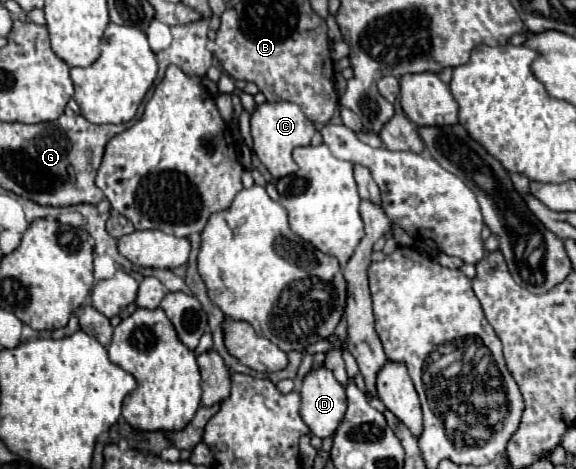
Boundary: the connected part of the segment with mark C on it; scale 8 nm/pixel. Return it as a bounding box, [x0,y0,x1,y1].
[251,102,315,178]

